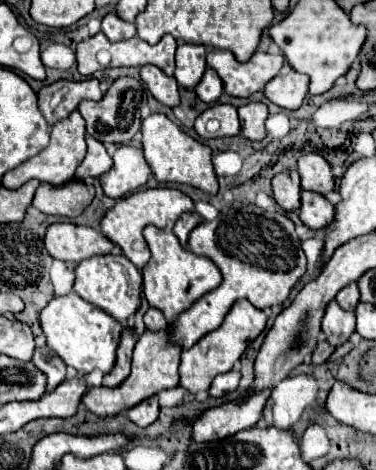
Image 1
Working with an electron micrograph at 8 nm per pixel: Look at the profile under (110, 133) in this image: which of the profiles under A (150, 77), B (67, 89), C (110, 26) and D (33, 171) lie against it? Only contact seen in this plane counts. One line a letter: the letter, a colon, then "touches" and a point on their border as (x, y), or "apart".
A: touches (142, 82)
B: touches (90, 100)
C: apart
D: touches (83, 119)

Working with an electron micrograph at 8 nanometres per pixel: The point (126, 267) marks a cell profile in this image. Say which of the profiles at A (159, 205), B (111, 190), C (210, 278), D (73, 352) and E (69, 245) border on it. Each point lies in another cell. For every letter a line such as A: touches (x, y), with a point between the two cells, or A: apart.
A: touches (131, 261)
B: apart
C: touches (142, 281)
D: touches (96, 306)
E: touches (91, 256)

